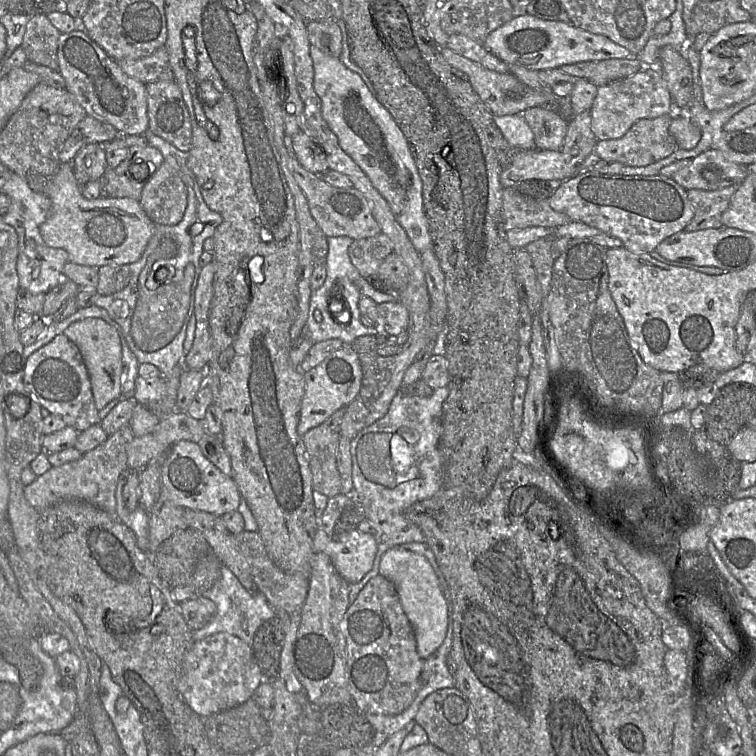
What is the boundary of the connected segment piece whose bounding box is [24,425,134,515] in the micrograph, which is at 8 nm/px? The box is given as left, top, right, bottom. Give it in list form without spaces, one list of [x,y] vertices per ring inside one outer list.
[[[129,425],[109,435],[105,442],[95,449],[83,453],[81,458],[57,467],[51,467],[24,487],[24,495],[31,506],[42,511],[63,500],[83,500],[101,510],[114,515],[116,508],[115,492],[119,478],[129,470],[127,449],[134,438]]]

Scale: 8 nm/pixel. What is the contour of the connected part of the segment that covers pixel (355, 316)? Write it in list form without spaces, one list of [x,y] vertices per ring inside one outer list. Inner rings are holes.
[[[346,236],[328,237],[329,277],[320,288],[313,291],[310,297],[308,318],[304,326],[303,335],[312,343],[328,339],[339,339],[345,346],[350,346],[355,339],[362,336],[382,335],[381,329],[365,327],[361,321],[359,300],[367,296],[377,304],[397,300],[395,293],[384,293],[374,289],[369,281],[362,277],[352,264],[348,251],[353,239]]]

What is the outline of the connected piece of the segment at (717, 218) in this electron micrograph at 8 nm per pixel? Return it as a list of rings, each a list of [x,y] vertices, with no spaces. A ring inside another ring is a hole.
[[[728,186],[715,191],[688,189],[687,197],[693,207],[694,215],[684,230],[694,232],[723,226],[721,216],[728,208],[737,187]]]

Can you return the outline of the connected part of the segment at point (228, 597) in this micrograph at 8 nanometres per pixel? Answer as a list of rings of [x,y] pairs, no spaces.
[[[222,564],[220,570],[219,580],[202,594],[215,603],[216,615],[204,627],[192,630],[192,638],[195,641],[215,633],[226,632],[240,638],[251,646],[254,633],[263,622],[275,615],[275,610],[269,605],[262,593],[248,591],[227,566]]]

